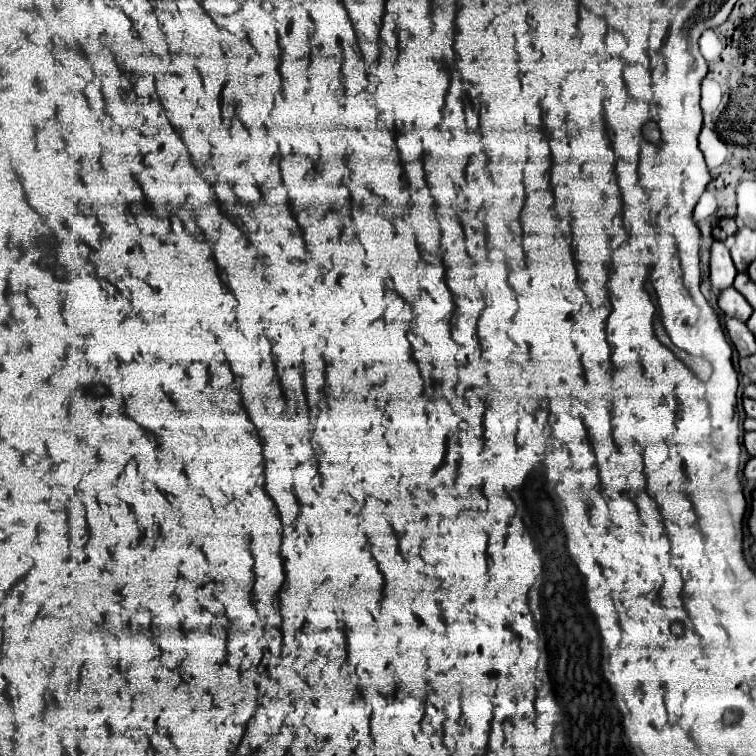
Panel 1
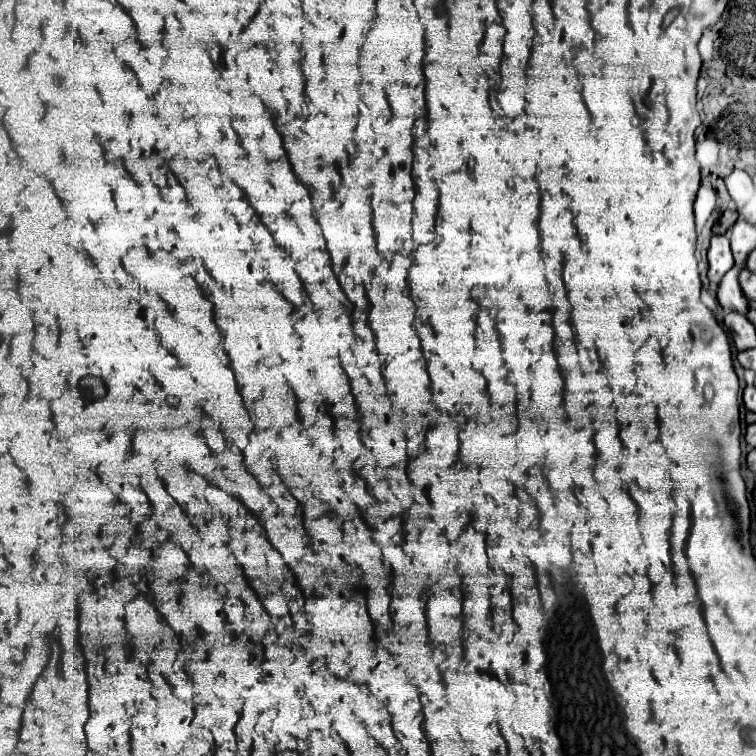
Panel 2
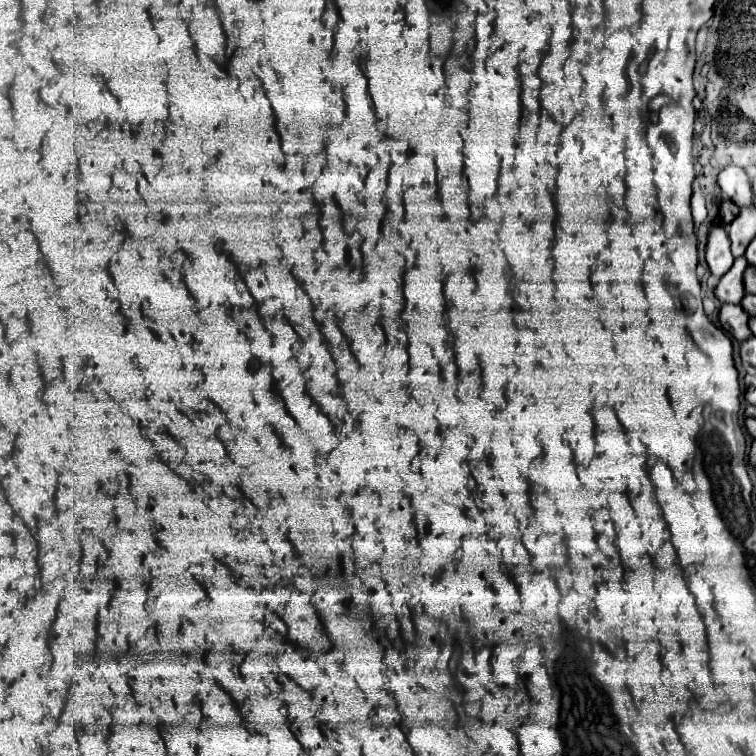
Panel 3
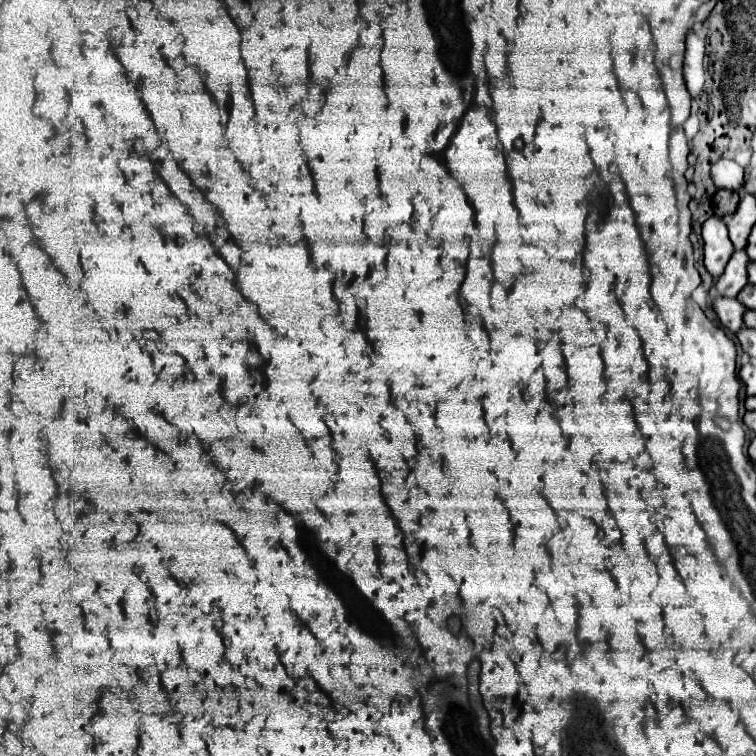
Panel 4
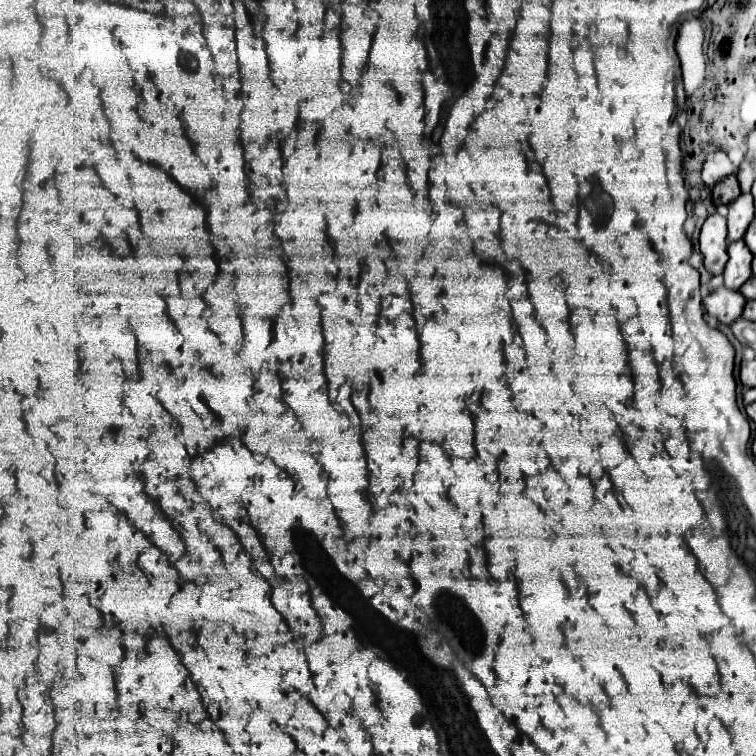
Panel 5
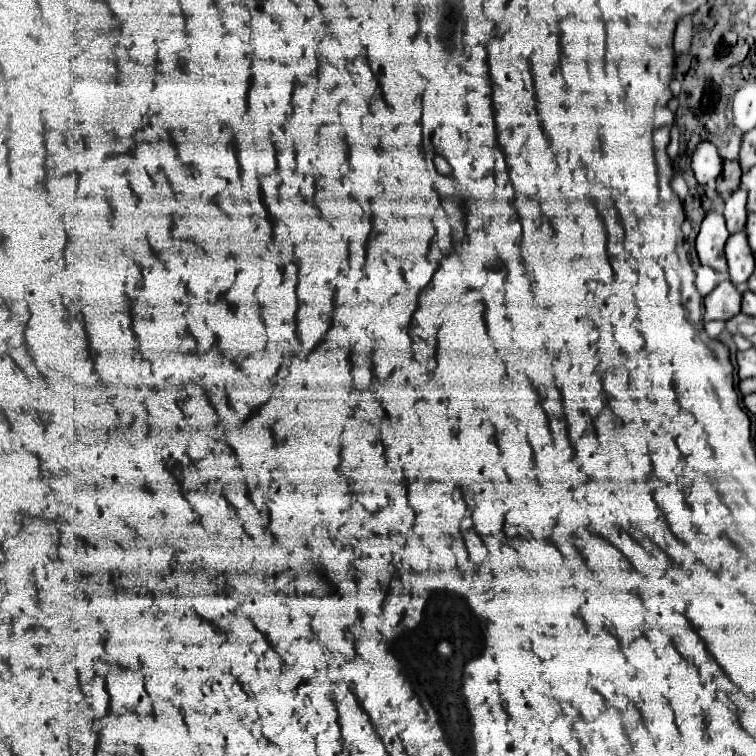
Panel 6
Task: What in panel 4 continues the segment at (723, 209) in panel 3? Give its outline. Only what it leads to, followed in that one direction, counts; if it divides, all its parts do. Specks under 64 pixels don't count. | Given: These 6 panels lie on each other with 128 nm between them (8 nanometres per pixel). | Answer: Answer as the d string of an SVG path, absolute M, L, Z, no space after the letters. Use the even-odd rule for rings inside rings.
M718 190L716 196L714 196L714 202L712 202L714 214L720 216L720 218L732 214L732 212L736 210L738 200L740 200L740 198L738 198L736 192L730 192L730 190Z

